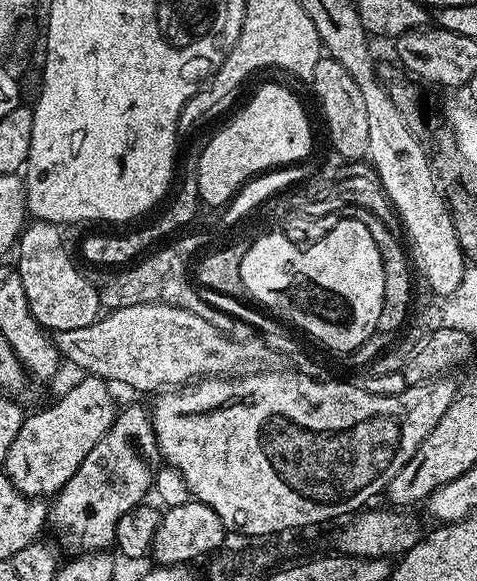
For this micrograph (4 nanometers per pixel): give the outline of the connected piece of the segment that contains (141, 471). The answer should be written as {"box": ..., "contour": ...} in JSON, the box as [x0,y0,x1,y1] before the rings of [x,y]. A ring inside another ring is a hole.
{"box":[48,404,158,553],"contour":[[[129,404],[125,409],[114,415],[111,426],[95,446],[91,446],[91,454],[83,458],[79,470],[61,488],[56,496],[52,497],[49,504],[48,527],[53,528],[55,535],[61,539],[65,548],[70,548],[70,553],[103,552],[112,549],[115,544],[115,526],[119,526],[119,518],[127,514],[127,510],[142,503],[145,496],[150,495],[155,484],[155,467],[153,468],[153,456],[158,455],[157,439],[153,429],[153,418],[148,407],[141,404]]]}

